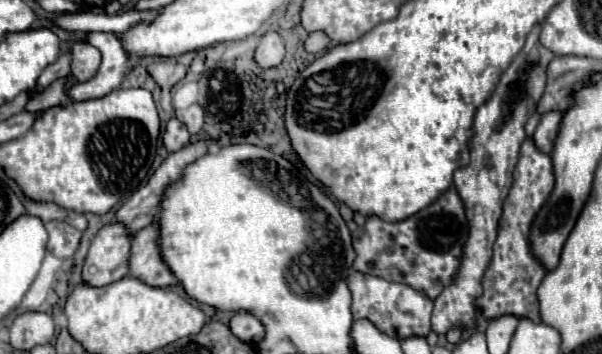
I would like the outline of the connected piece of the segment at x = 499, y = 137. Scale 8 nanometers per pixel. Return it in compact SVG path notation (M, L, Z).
M535 25L531 29L531 33L527 35L525 47L517 53L517 57L511 61L511 65L503 71L499 85L495 87L491 99L477 111L475 115L475 135L471 139L471 163L465 169L457 169L453 175L453 187L457 189L463 205L465 205L465 215L469 221L469 239L463 245L463 259L461 265L457 269L457 273L453 275L451 285L447 285L441 295L435 299L435 307L433 307L433 331L435 333L447 333L451 327L461 327L461 329L471 329L477 323L477 297L481 297L483 287L481 287L481 279L489 267L491 261L491 247L495 243L497 237L497 221L501 217L501 205L509 193L509 187L513 183L513 169L515 163L519 159L519 147L525 139L525 121L535 113L537 103L545 91L545 83L547 83L547 65L551 63L551 59L555 57L549 49L541 47L539 43L539 25Z

